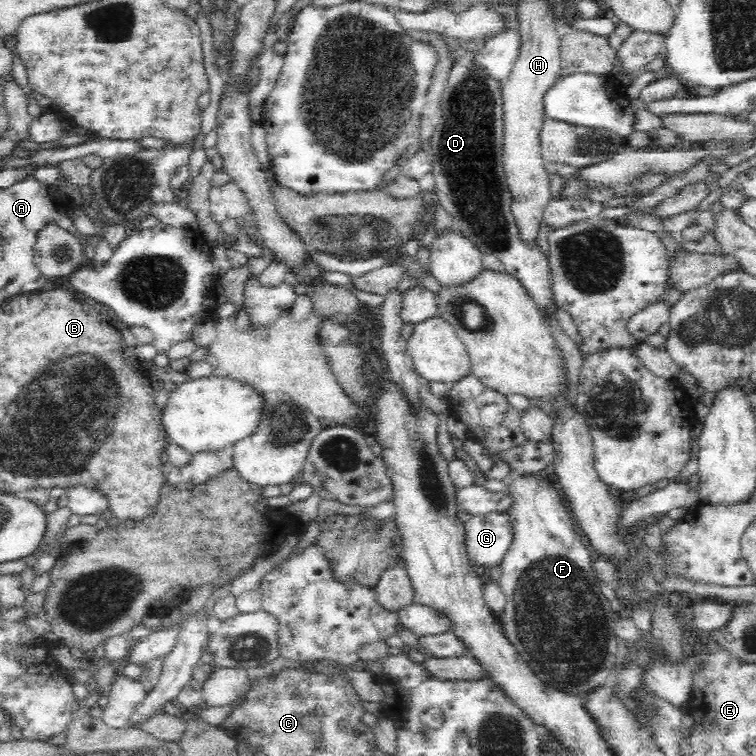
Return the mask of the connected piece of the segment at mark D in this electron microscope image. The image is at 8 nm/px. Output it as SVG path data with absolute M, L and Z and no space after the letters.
M460 47L454 52L454 60L448 72L448 82L444 84L444 90L440 94L440 108L442 117L430 138L429 152L432 161L431 173L435 176L435 187L432 199L439 202L452 216L455 226L468 240L471 240L482 255L492 254L496 260L504 264L508 274L514 276L534 300L540 315L545 320L548 316L554 316L558 312L557 302L553 288L552 271L548 256L542 253L540 246L534 239L520 237L520 224L516 223L512 214L512 202L514 195L508 187L506 169L503 161L503 101L501 98L500 81L494 75L488 73L484 65L478 65L478 51Z

